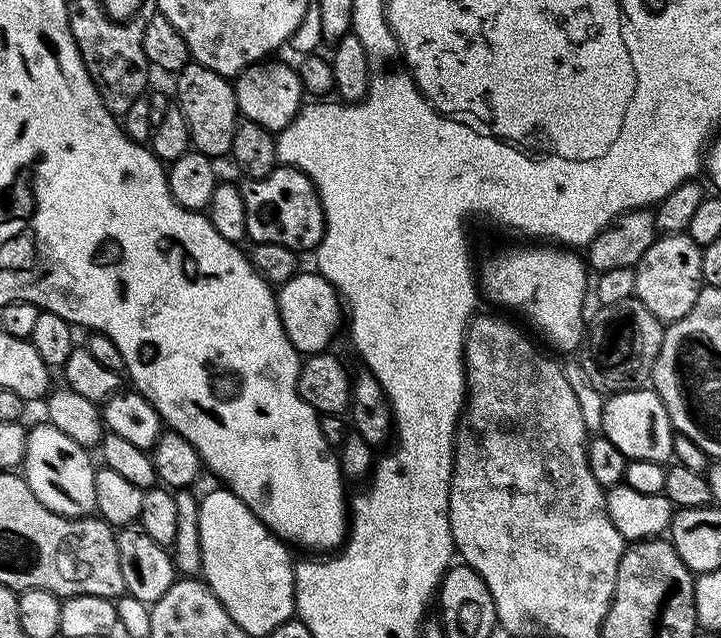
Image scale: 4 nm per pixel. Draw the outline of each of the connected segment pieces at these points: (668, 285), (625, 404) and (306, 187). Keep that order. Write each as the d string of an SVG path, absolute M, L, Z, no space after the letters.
M679 232L673 236L657 235L650 250L642 254L635 266L635 299L642 301L646 310L650 310L650 314L654 314L661 322L680 320L690 314L690 306L698 302L700 289L705 287L702 278L703 253L703 247L685 233Z
M645 386L611 393L604 400L600 428L602 435L610 442L614 442L614 446L618 446L618 450L622 450L622 454L628 460L645 460L664 464L673 459L672 419L655 387Z
M278 166L266 178L248 180L243 185L246 202L247 239L257 244L274 242L290 251L311 253L320 247L324 237L324 211L318 190L311 178L296 168Z

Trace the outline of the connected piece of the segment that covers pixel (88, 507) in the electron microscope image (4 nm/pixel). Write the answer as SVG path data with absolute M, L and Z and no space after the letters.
M47 422L31 425L26 438L26 454L22 465L24 481L34 490L34 498L42 502L51 512L63 516L88 518L96 512L94 498L94 478L97 465L92 464L89 449L78 446L74 438L66 438L62 430L58 430Z

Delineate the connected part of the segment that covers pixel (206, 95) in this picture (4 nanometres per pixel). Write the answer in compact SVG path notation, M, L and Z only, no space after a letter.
M190 62L181 72L175 73L174 80L174 100L186 118L191 147L213 158L227 157L232 151L234 130L241 119L233 81L222 74L214 74L214 70L206 70L206 66L195 62Z

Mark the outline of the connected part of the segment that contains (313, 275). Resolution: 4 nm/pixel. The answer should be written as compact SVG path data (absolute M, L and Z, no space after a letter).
M297 271L296 276L290 278L290 282L279 285L276 292L276 305L286 330L286 338L290 338L290 342L301 354L325 351L340 328L340 312L342 316L340 293L319 271L311 271Z

